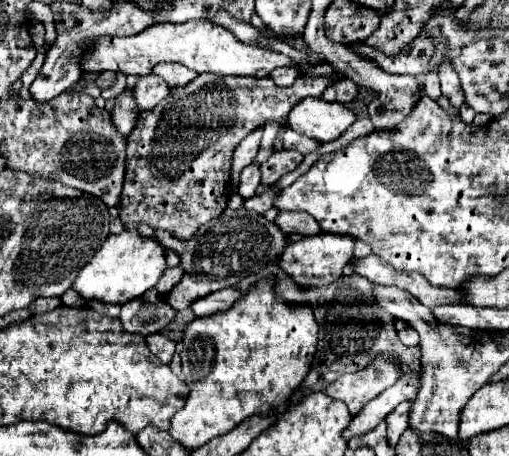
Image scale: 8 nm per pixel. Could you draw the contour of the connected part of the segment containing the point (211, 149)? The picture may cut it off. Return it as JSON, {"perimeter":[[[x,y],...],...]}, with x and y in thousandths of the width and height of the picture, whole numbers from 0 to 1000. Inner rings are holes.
{"perimeter":[[[656,158],[652,167],[589,167],[570,193],[546,193],[530,167],[523,171],[464,171],[464,167],[420,167],[420,162],[389,162],[373,184],[358,193],[334,197],[322,232],[350,232],[350,272],[306,259],[303,246],[275,246],[271,272],[263,289],[255,289],[251,325],[248,325],[248,395],[236,439],[236,482],[244,504],[259,509],[275,491],[291,491],[303,504],[326,504],[350,526],[373,526],[385,504],[428,478],[448,443],[448,395],[452,395],[452,360],[464,320],[499,285],[519,281],[527,268],[546,268],[550,281],[562,281],[566,246],[585,219],[605,211],[633,211],[644,184],[676,171],[672,158]]]}

